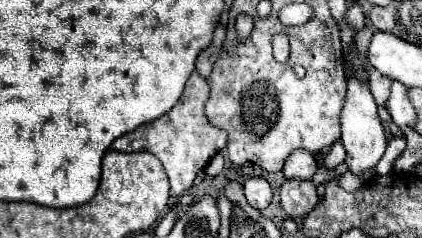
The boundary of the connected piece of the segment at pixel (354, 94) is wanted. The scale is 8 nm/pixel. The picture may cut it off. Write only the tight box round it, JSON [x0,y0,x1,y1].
[340,71,386,175]

